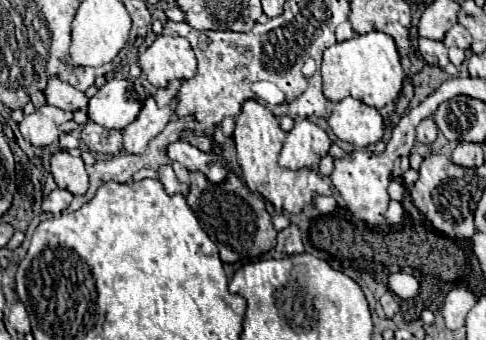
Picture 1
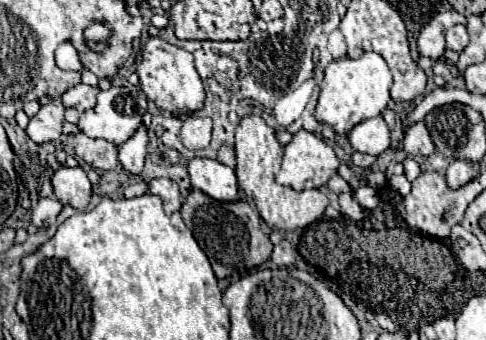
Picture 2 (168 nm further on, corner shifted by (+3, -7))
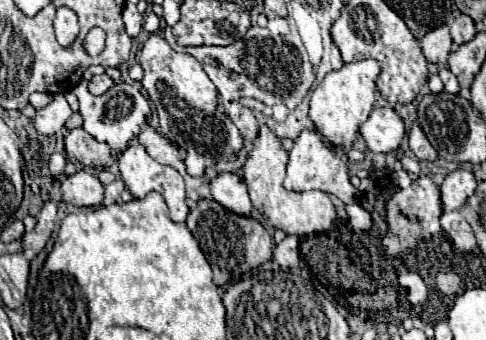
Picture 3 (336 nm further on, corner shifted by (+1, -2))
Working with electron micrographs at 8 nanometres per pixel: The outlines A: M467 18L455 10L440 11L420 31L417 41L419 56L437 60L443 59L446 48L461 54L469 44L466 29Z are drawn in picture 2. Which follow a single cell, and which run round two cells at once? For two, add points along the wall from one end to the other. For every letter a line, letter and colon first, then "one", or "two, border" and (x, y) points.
A: two, border (465, 25), (461, 23), (454, 24), (445, 31), (446, 47)

